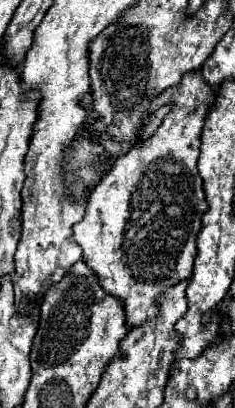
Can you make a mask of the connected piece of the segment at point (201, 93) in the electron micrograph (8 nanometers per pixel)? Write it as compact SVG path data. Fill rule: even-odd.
M200 71L186 73L186 77L182 77L182 81L174 89L168 89L166 93L154 97L154 109L160 109L164 105L172 105L172 109L148 139L138 141L126 155L118 157L112 163L110 171L102 177L102 181L88 197L86 217L74 225L74 239L84 251L86 265L98 275L106 293L122 297L128 327L156 317L158 307L154 299L164 289L176 285L182 279L188 279L192 273L194 253L198 251L194 245L194 237L198 237L198 229L202 229L202 213L206 213L206 197L196 161L200 155L200 131L212 103L214 97L210 97L210 85L202 81Z

